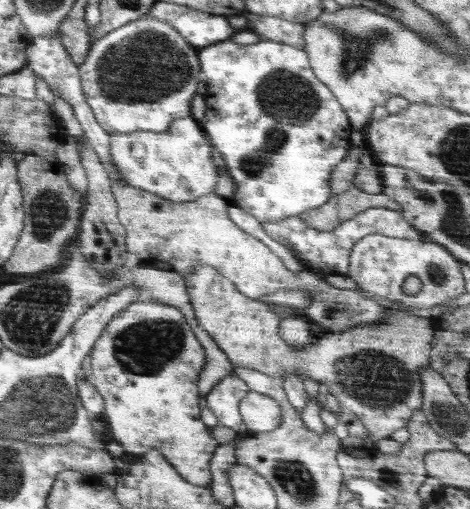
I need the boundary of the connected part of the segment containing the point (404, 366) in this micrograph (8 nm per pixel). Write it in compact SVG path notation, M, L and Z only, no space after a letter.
M196 265L192 273L188 273L184 278L184 281L187 283L187 290L189 297L191 298L191 303L194 309L195 319L199 324L201 329L205 329L209 334L209 337L213 338L213 341L217 343L217 347L227 355L227 359L232 363L233 367L245 367L249 369L254 369L263 374L268 374L269 377L277 379L277 381L282 382L283 374L297 374L301 379L311 378L317 381L317 384L320 385L321 390L325 393L331 393L335 399L340 403L341 406L350 409L356 416L357 419L367 428L368 435L367 437L357 436L357 437L347 437L343 438L342 445L351 445L360 449L365 446L376 445L378 441L391 438L391 434L401 427L405 427L408 424L408 421L412 419L412 415L418 411L418 408L423 407L424 396L423 396L423 383L421 382L420 370L422 368L431 368L431 344L435 340L435 328L433 321L429 318L415 316L409 314L409 312L402 312L395 309L388 309L386 313L386 319L382 323L374 323L374 325L358 325L356 328L350 329L343 333L329 333L327 337L313 339L307 343L307 345L302 348L293 348L280 336L280 324L283 323L283 319L277 313L273 313L270 309L270 306L265 302L261 302L258 299L254 300L250 297L245 297L245 294L241 293L240 290L236 288L236 284L232 281L229 281L219 270L215 269L211 265Z

